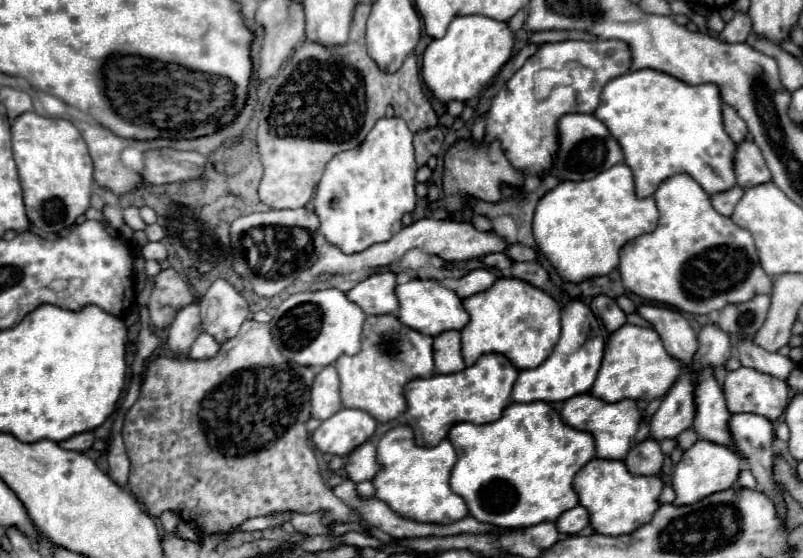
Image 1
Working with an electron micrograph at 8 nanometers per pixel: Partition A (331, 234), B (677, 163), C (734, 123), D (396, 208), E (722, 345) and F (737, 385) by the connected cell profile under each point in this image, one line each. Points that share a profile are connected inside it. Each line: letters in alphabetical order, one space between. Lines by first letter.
A D
B
C
E
F

